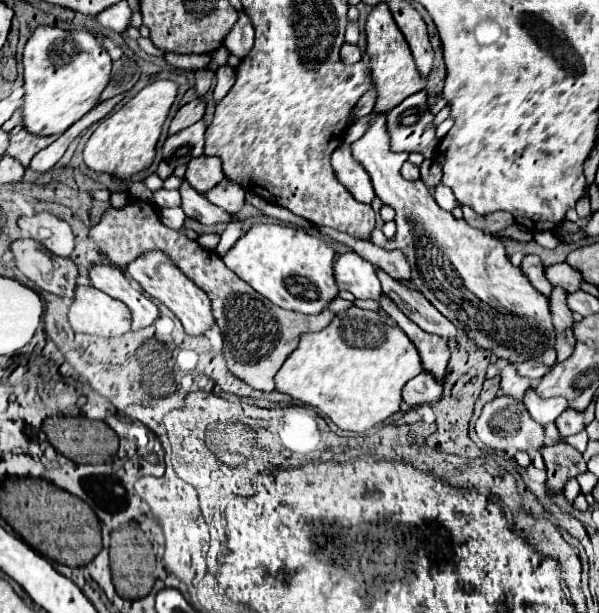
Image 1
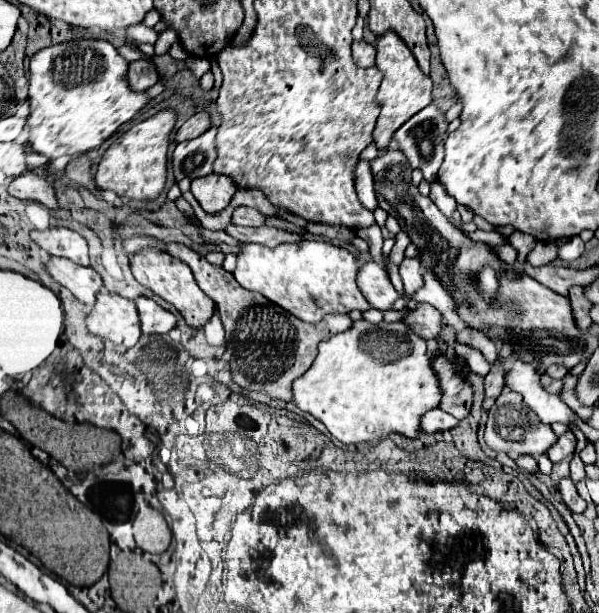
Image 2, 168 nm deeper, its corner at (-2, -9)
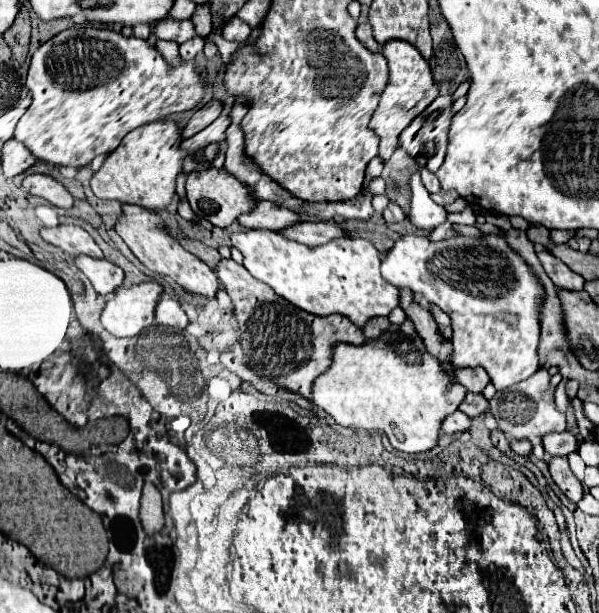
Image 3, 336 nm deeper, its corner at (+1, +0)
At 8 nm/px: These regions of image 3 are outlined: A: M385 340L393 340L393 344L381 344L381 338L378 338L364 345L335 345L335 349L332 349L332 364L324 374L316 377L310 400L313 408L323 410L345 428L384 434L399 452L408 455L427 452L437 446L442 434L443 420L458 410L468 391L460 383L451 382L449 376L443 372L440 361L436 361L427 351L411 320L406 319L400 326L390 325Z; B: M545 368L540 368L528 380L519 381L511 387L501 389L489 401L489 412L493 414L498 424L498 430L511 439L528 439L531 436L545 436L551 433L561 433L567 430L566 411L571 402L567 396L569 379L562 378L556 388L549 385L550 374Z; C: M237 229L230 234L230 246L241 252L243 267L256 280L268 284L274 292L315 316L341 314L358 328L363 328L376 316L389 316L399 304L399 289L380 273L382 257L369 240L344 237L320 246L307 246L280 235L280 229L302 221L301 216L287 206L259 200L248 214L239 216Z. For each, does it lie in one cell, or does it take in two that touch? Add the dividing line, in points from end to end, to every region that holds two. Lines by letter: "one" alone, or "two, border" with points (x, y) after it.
A: one
B: two, border (554, 388), (554, 405), (564, 413)
C: two, border (241, 229), (243, 227), (266, 228), (279, 231)

